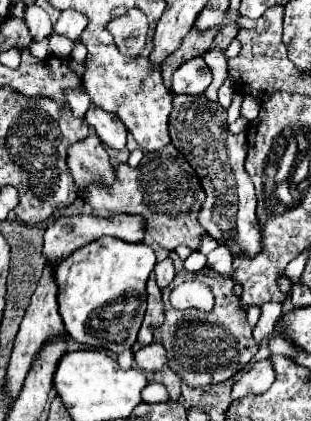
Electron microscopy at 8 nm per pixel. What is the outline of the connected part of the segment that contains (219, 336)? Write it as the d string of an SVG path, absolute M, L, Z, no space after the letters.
M204 267L198 273L178 273L174 285L184 281L204 281L214 293L214 309L210 313L198 313L194 309L178 311L170 305L170 289L162 291L166 321L154 331L154 341L164 345L168 355L168 367L178 373L190 387L202 387L208 383L222 383L236 375L258 351L258 345L252 339L252 327L246 321L246 313L240 307L240 301L232 293L232 279L216 273L210 267Z

